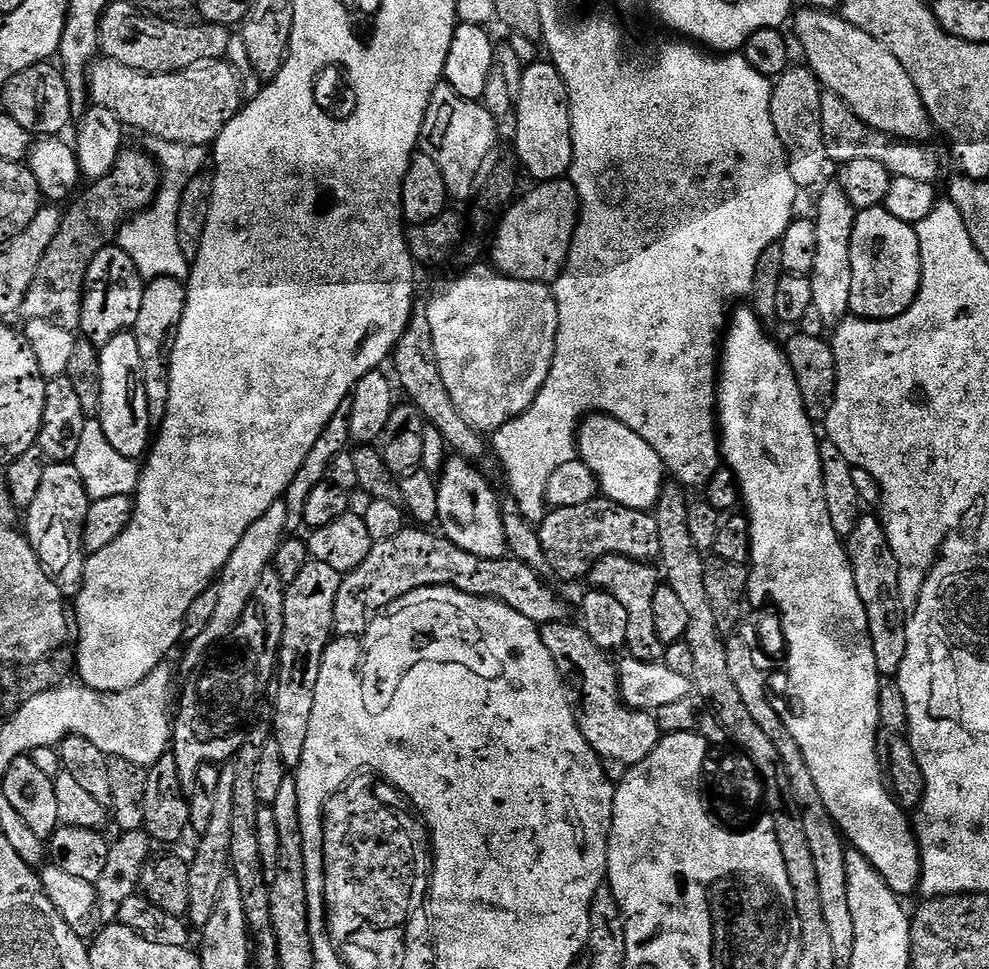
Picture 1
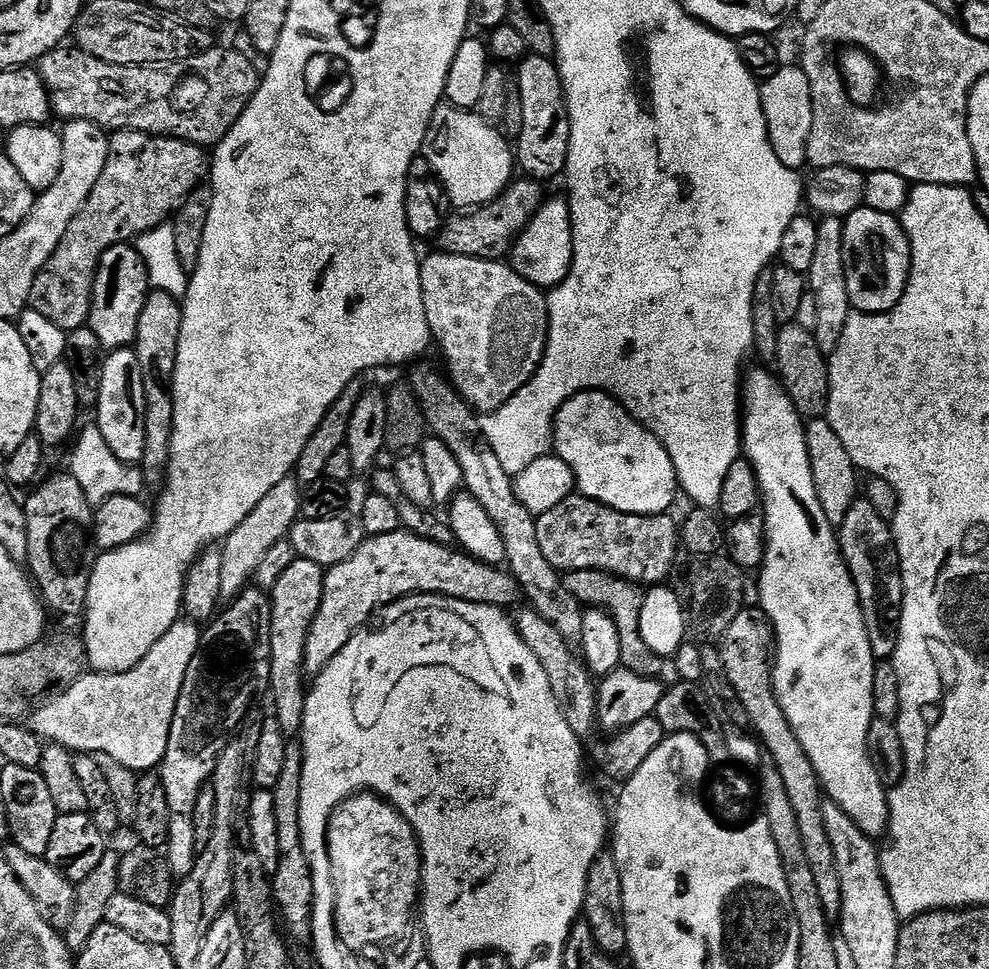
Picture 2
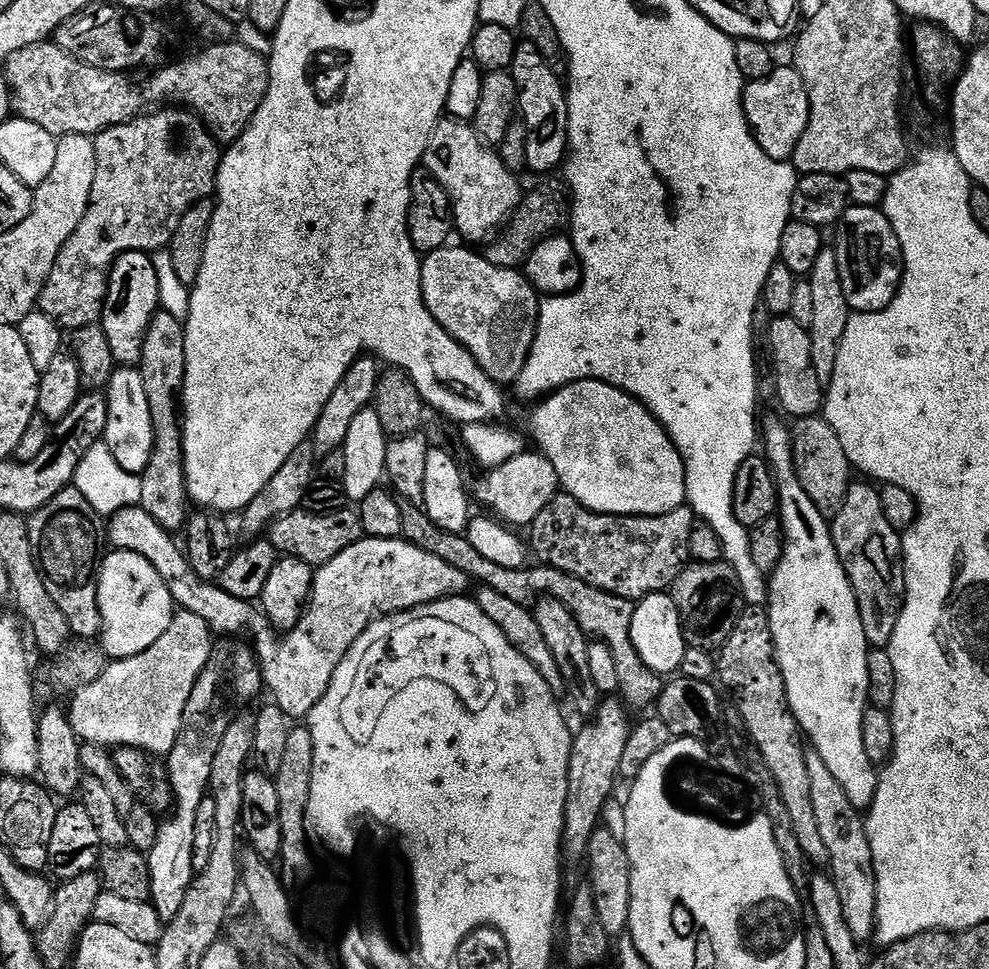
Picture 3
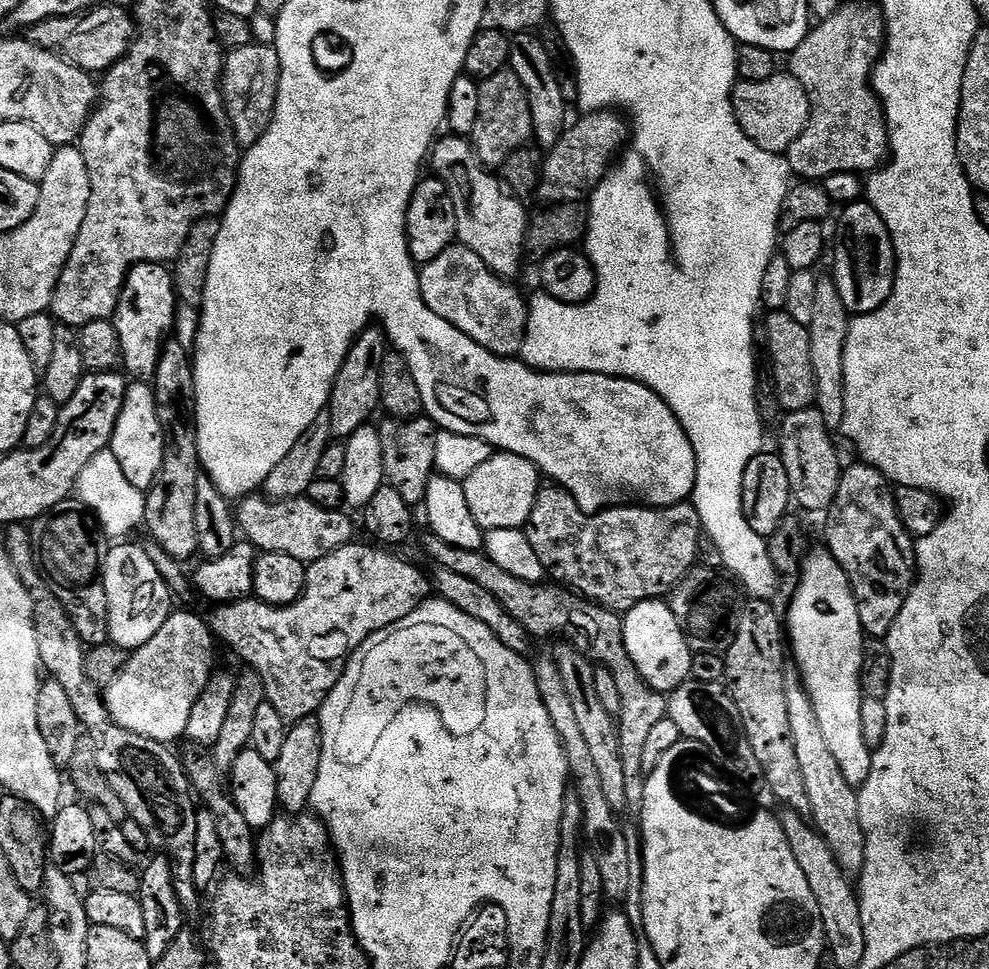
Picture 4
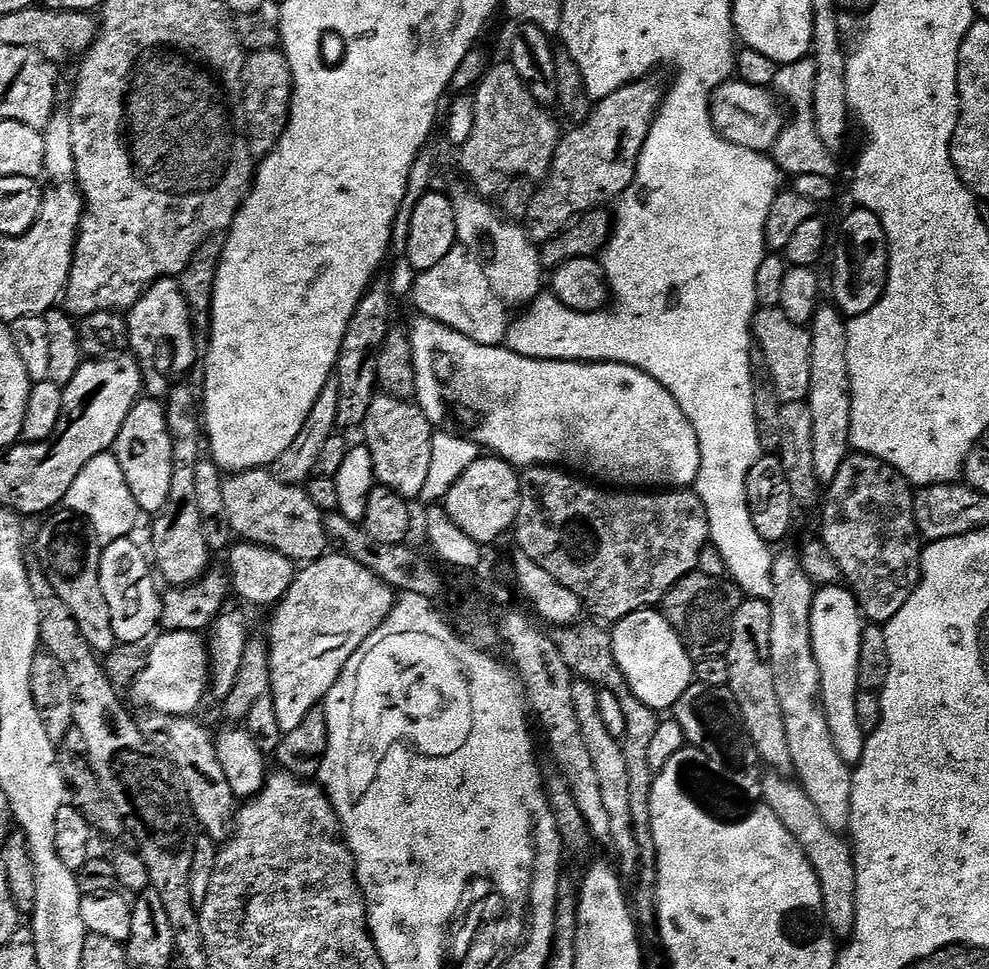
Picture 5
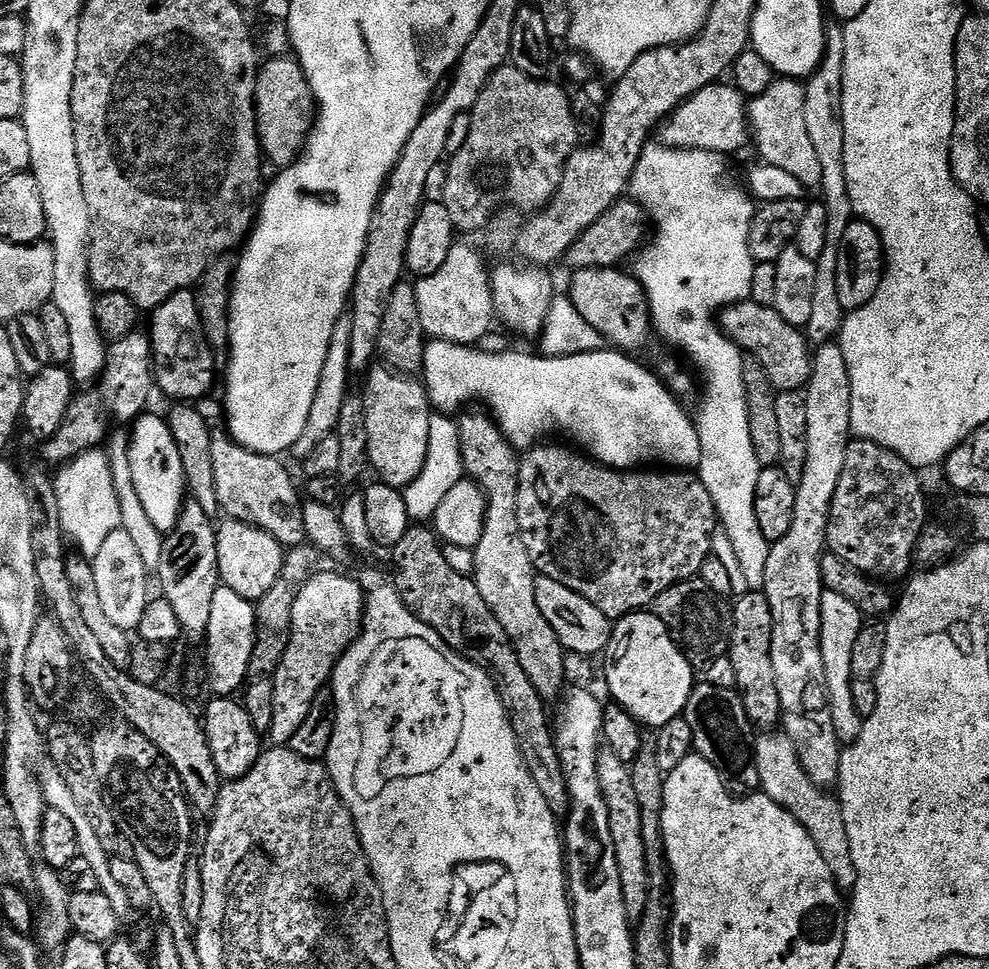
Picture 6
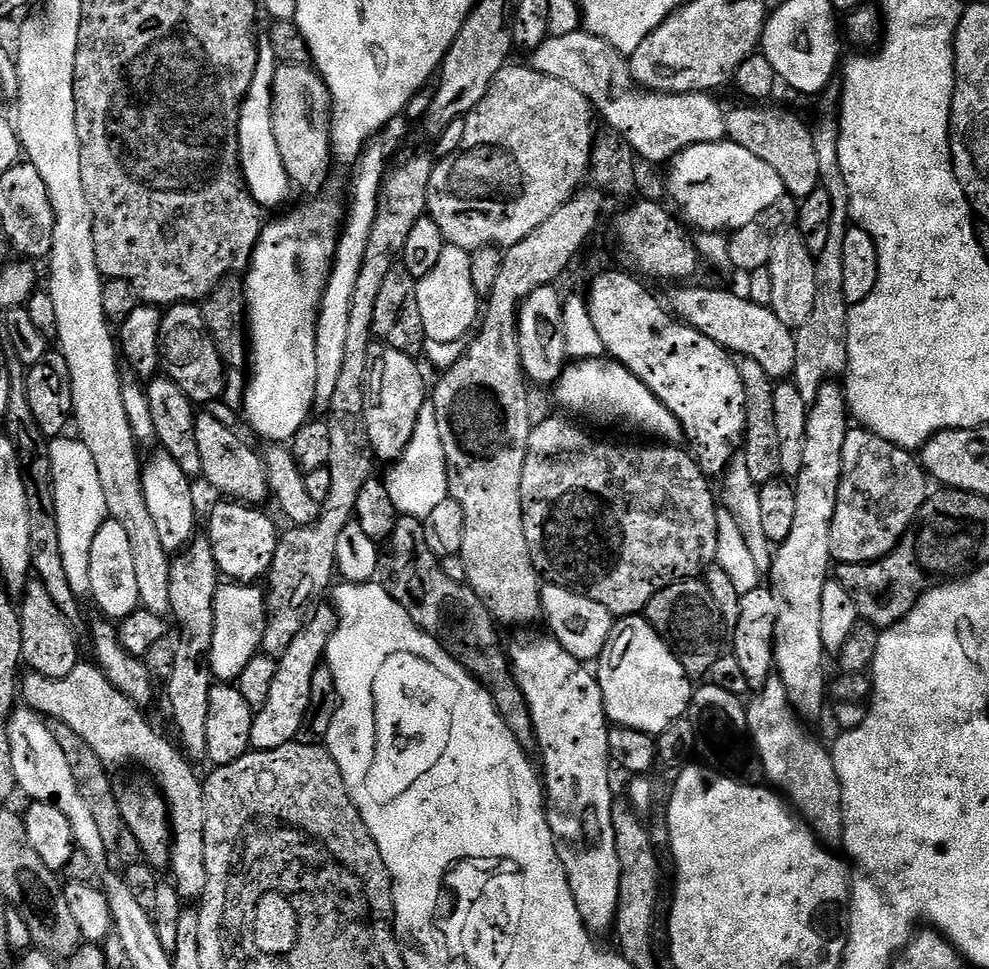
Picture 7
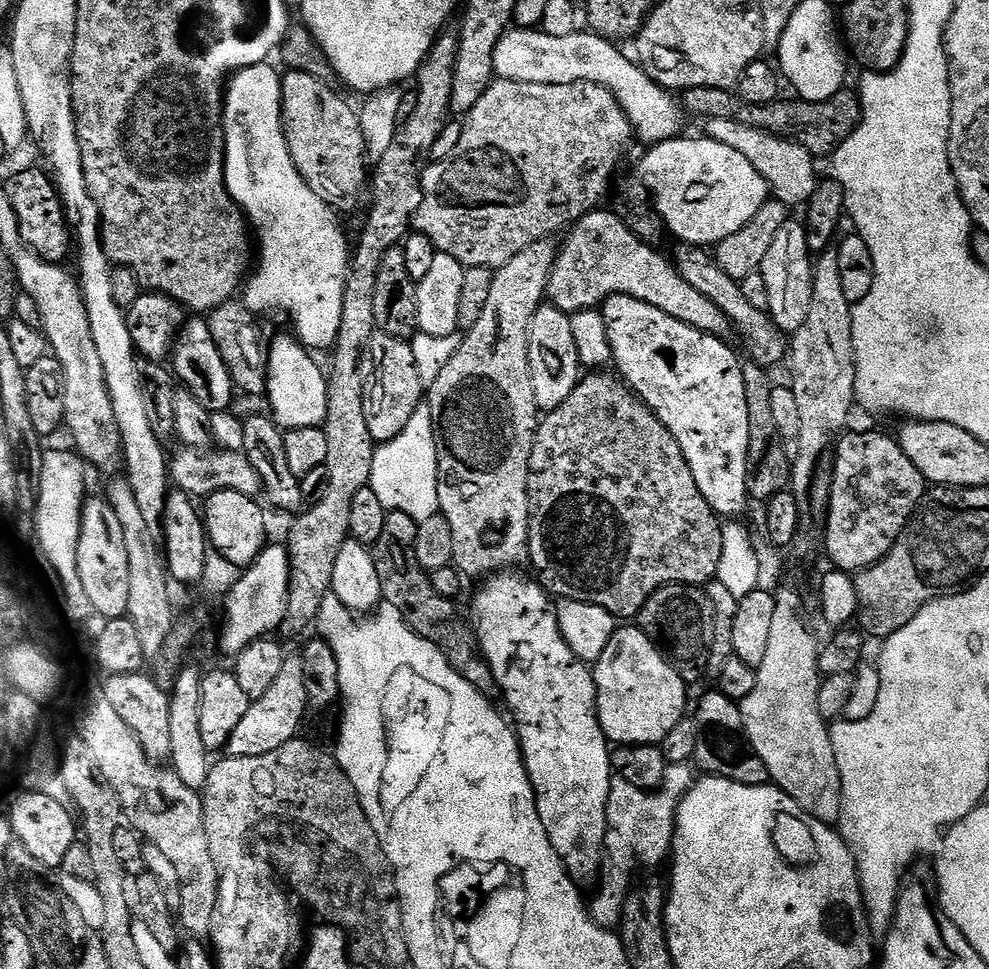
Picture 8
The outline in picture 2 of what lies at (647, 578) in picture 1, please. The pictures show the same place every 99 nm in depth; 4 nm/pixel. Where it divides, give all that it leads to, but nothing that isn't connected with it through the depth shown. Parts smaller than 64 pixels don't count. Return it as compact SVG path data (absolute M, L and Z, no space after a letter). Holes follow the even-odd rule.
M578 570L577 572L563 573L563 581L566 590L578 598L578 602L585 606L602 608L614 618L614 626L618 626L618 632L622 638L622 665L625 668L634 670L634 674L643 676L663 677L664 671L669 671L670 664L665 657L654 654L650 646L640 633L642 626L642 602L644 592L641 585L632 584L628 580L623 580L621 576L611 576L609 572L599 572L598 570Z

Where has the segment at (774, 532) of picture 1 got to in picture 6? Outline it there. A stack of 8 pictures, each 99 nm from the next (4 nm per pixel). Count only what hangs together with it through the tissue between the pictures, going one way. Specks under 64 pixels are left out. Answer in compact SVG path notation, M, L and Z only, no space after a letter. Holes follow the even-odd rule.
M825 590L822 594L822 662L826 666L826 686L828 687L828 701L832 707L834 730L838 734L841 745L853 744L862 730L865 717L854 710L852 697L852 671L850 657L854 655L854 642L858 639L858 630L866 622L864 613L850 602L850 598L842 598L842 594L834 594Z

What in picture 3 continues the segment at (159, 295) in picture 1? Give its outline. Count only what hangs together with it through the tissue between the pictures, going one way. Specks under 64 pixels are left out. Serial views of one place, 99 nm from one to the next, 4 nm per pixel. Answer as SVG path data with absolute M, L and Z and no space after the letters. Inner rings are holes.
M157 310L152 315L150 326L142 346L139 365L142 386L146 386L146 403L150 406L150 422L154 426L154 446L146 470L139 473L142 482L140 507L173 534L187 525L190 517L188 483L184 465L184 421L182 419L182 397L184 375L186 374L186 344L184 342L184 321L174 314Z

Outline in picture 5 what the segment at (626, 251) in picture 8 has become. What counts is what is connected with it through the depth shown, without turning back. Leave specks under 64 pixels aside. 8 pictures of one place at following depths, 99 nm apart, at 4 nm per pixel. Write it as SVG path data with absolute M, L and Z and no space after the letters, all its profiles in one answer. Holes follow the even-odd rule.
M760 308L752 318L752 335L762 355L762 363L768 368L772 389L781 402L789 404L807 401L810 394L810 354L812 333L803 324L790 322L784 311L778 308Z

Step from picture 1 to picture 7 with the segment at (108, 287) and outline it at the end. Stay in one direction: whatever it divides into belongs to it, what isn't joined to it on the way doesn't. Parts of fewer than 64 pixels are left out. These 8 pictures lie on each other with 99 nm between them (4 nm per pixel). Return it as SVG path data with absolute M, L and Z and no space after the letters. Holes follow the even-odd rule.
M195 303L173 304L160 317L160 368L196 406L211 406L224 392L226 369L212 335L206 330L204 313Z

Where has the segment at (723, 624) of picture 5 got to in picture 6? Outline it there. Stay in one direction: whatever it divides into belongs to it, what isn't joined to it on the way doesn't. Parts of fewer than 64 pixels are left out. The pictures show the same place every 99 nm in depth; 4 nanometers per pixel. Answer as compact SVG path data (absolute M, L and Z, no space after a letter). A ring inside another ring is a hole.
M699 578L683 580L658 594L654 605L656 616L666 626L670 638L694 666L703 666L725 655L732 643L732 610L729 601L719 596Z

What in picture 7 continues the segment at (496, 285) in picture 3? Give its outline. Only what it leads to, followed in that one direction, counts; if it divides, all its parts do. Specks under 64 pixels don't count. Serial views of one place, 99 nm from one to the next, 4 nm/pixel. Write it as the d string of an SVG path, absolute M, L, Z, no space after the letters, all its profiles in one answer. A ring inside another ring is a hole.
M445 243L442 258L430 274L419 277L416 281L418 290L418 310L422 313L424 335L434 342L454 342L469 335L477 327L482 316L482 298L474 290L474 281L470 275L472 253Z

